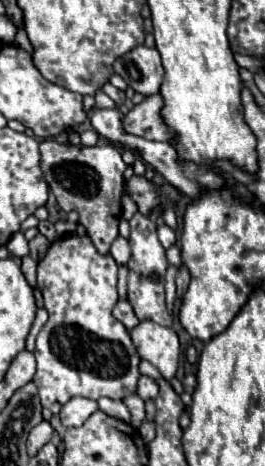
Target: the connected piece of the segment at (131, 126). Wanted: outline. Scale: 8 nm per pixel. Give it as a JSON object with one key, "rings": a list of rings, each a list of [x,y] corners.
{"rings":[[[159,94],[145,98],[141,104],[133,106],[129,114],[123,118],[123,128],[127,134],[141,136],[147,140],[161,140],[167,142],[171,138],[171,132],[159,124],[159,108],[163,106],[163,100]]]}

